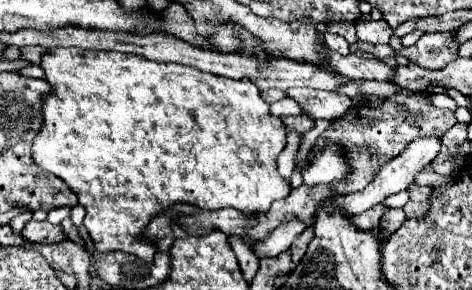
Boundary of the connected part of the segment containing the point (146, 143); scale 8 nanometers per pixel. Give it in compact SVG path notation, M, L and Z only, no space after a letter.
M71 48L49 50L47 54L41 56L41 68L45 72L45 80L51 84L51 92L41 98L41 102L43 102L43 124L41 124L41 132L37 132L37 140L33 140L31 154L33 154L33 160L39 168L59 176L61 180L65 180L69 184L69 188L77 194L79 204L87 212L85 220L83 220L83 226L89 230L89 236L95 244L97 254L121 250L121 252L129 252L129 254L135 254L135 256L151 262L153 254L157 250L155 250L153 244L143 240L141 232L151 222L151 218L155 214L163 212L169 204L175 204L175 202L191 202L191 204L195 204L199 208L205 208L205 210L237 208L245 214L253 214L253 212L267 212L273 200L279 200L279 198L287 196L289 190L291 190L291 186L277 172L277 156L285 148L287 130L285 130L281 118L271 116L269 104L265 100L261 100L259 88L249 78L233 80L233 78L201 72L201 70L191 68L191 66L153 62L153 60L133 56L133 54L93 52L93 50L83 54L83 52L75 52Z

